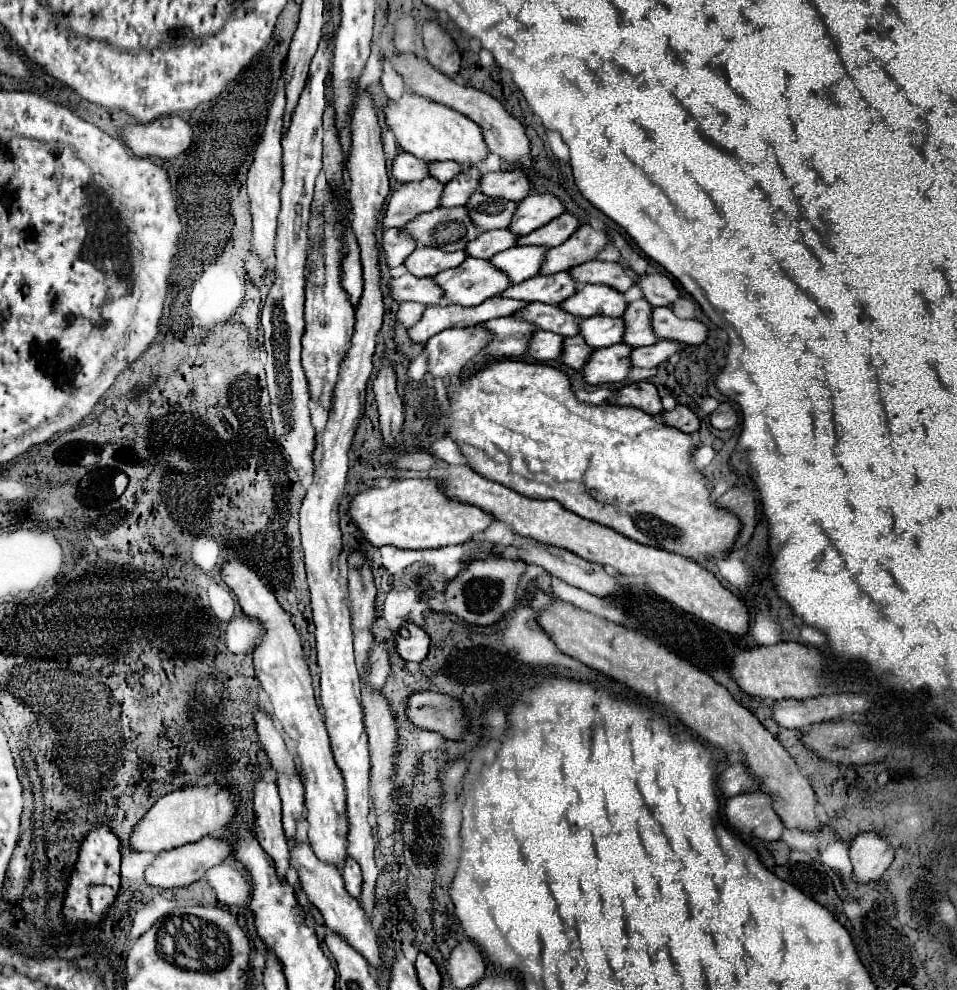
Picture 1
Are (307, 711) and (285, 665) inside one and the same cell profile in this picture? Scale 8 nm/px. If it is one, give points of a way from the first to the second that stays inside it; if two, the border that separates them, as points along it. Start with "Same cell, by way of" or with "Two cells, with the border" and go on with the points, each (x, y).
Same cell, by way of (296, 707)

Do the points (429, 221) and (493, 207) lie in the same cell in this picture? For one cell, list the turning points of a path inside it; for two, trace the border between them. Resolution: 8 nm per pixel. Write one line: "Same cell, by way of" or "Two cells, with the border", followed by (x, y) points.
Two cells, with the border (466, 205), (467, 211), (469, 212), (472, 222), (474, 222), (476, 226), (479, 226), (483, 231)

